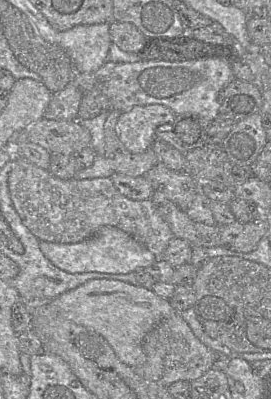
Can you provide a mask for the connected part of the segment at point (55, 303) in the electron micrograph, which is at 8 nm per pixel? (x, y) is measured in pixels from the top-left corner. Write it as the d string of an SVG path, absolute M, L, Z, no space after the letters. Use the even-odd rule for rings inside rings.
M103 279L88 281L76 289L51 299L47 304L63 318L92 330L103 337L115 352L117 358L131 368L141 366L146 360L142 346L145 335L161 320L176 312L169 301L156 295L152 288L147 289L140 285L134 286L120 281Z

